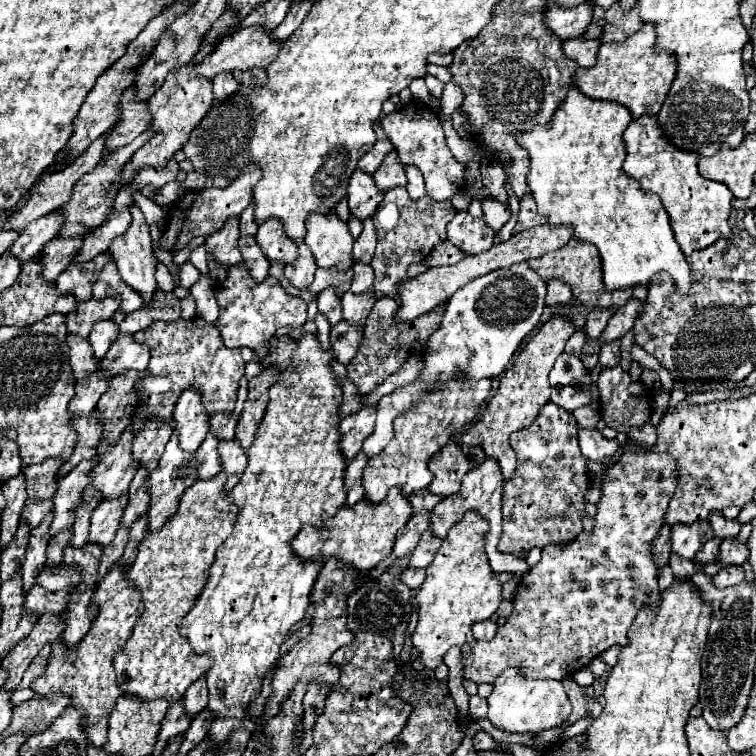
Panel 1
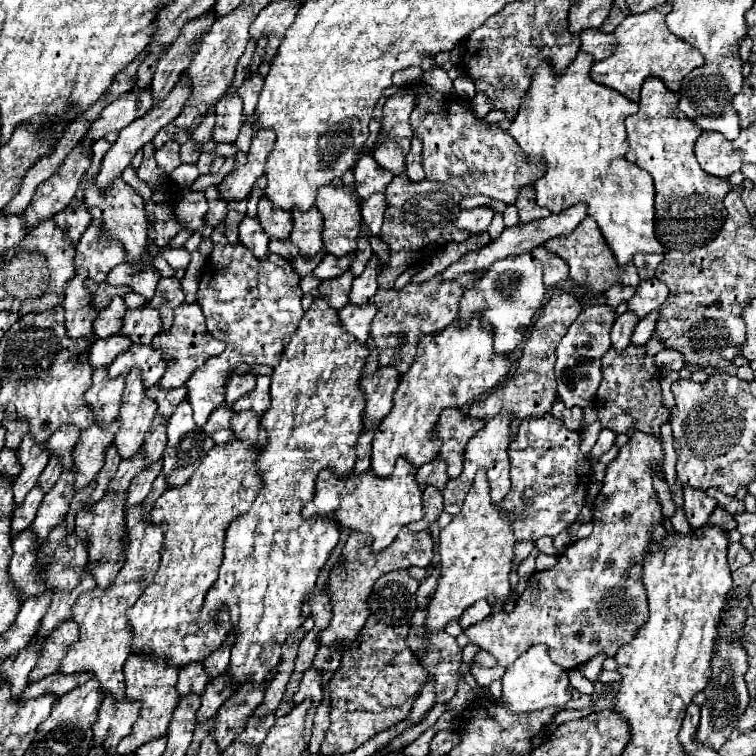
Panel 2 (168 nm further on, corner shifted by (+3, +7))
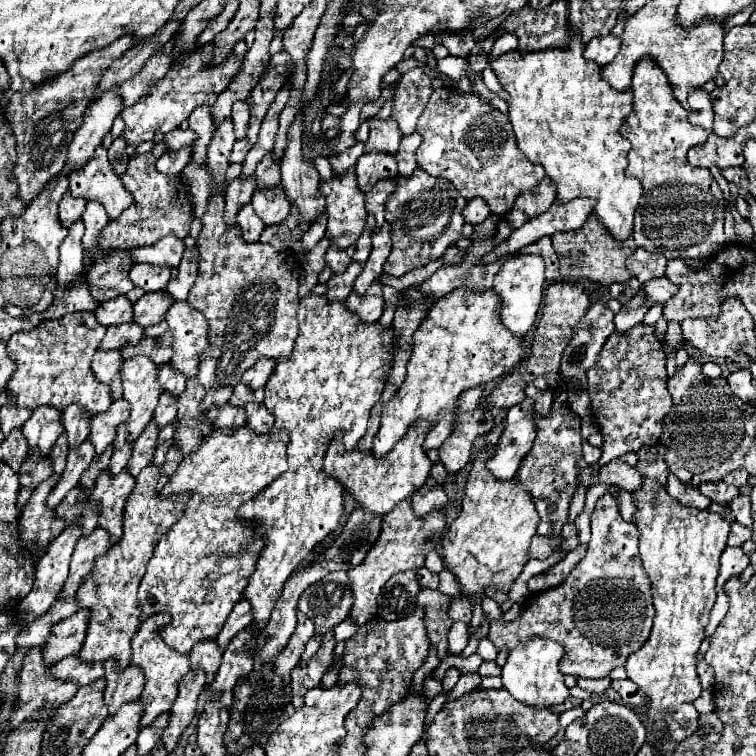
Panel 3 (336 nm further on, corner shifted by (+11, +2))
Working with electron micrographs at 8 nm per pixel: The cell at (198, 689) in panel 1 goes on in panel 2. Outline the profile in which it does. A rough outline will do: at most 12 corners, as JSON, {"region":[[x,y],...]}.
{"region":[[233,633],[205,659],[211,677],[227,669]]}

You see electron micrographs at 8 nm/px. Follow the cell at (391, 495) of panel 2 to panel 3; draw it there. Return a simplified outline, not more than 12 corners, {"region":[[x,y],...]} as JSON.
{"region":[[431,424],[409,428],[393,450],[345,450],[333,438],[323,472],[367,514],[413,500],[431,472]]}

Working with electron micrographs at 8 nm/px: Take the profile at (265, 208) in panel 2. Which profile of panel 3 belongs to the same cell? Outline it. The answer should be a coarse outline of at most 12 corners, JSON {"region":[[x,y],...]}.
{"region":[[281,186],[259,188],[251,200],[265,226],[289,216]]}

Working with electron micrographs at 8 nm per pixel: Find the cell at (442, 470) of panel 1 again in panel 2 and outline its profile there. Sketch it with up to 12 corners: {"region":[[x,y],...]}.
{"region":[[459,407],[441,413],[439,455],[451,479],[461,475],[465,445],[483,419],[469,419]]}

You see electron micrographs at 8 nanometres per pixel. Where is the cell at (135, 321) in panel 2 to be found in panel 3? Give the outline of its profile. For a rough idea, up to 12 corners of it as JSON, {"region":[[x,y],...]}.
{"region":[[147,292],[133,304],[133,322],[147,330],[173,302]]}

